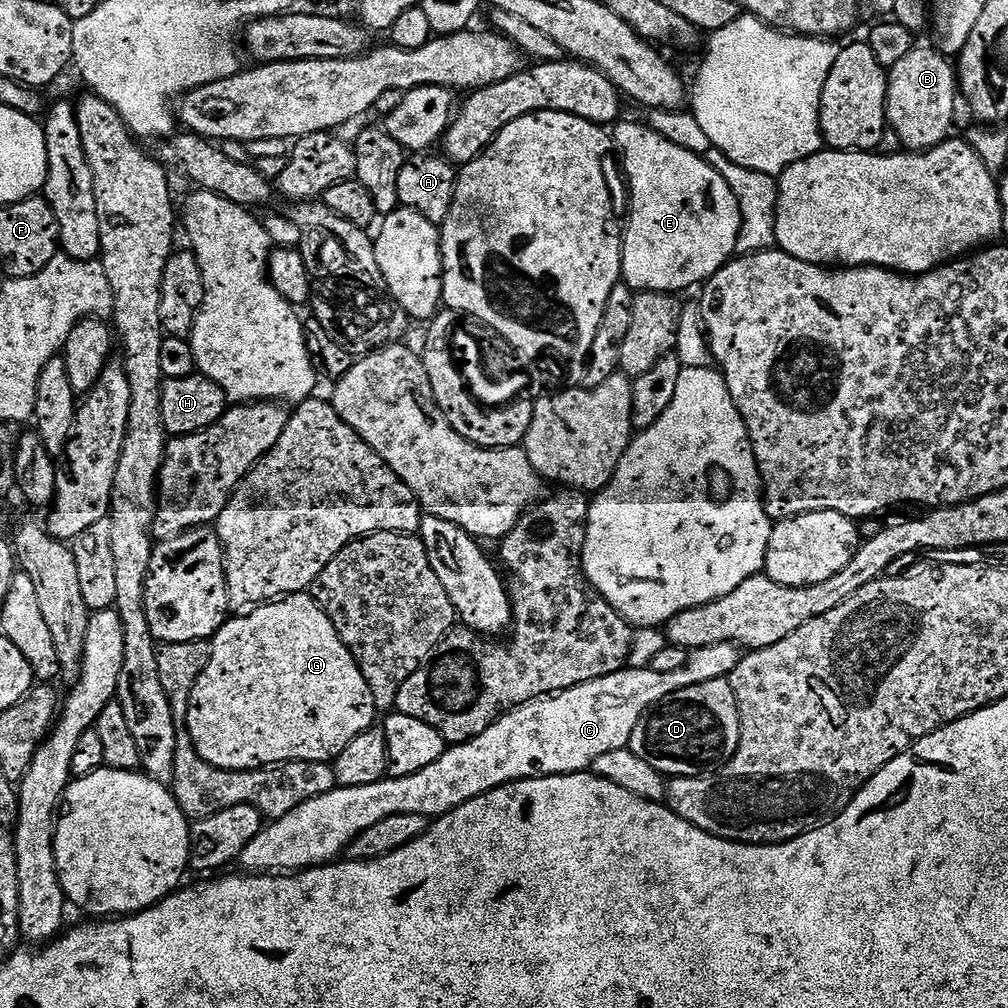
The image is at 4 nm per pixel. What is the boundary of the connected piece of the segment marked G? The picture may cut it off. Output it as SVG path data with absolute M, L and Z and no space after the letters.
M296 592L233 615L225 620L210 643L210 662L206 662L206 670L202 670L198 682L194 682L183 725L196 752L210 762L210 766L231 772L249 772L291 760L335 762L338 754L342 754L358 734L377 723L374 694L370 694L362 670L342 642L334 622L330 622L308 592Z

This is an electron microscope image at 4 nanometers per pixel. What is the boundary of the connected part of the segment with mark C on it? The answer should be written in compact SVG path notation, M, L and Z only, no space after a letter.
M735 644L706 646L695 649L689 655L686 666L682 666L682 670L670 670L670 674L662 674L651 667L629 666L606 678L582 682L578 686L567 688L564 692L545 696L542 700L532 700L513 712L505 712L485 732L472 740L467 740L465 744L451 745L444 751L442 758L434 762L434 766L426 766L426 770L418 770L418 774L392 776L370 786L338 786L330 790L330 794L322 794L318 798L310 798L310 802L302 802L298 810L290 810L290 814L261 828L254 842L250 842L246 850L242 850L238 861L239 867L244 867L241 869L252 874L268 874L273 870L319 868L322 864L335 861L343 848L345 851L352 841L357 840L366 830L370 830L370 826L382 822L382 818L390 818L390 814L422 814L429 818L439 818L447 812L453 812L458 806L515 780L535 776L565 776L571 772L591 769L593 762L601 754L610 754L610 750L628 747L634 734L634 726L638 726L638 722L652 709L652 705L662 702L662 698L686 686L727 678L734 670L734 666L738 666L741 657L741 649Z

